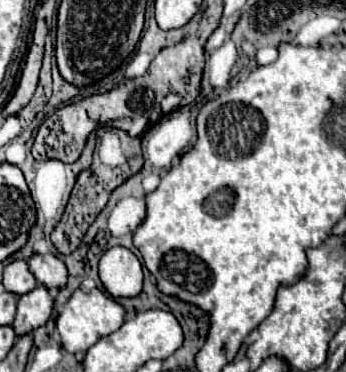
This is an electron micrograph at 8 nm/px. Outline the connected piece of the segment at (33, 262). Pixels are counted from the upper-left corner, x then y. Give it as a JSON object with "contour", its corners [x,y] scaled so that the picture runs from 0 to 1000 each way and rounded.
{"contour":[[[98,683],[81,699],[81,720],[110,753],[110,763],[133,769],[139,780],[168,780],[191,769],[191,747],[197,747],[191,715],[156,683],[133,683],[133,688]]]}

